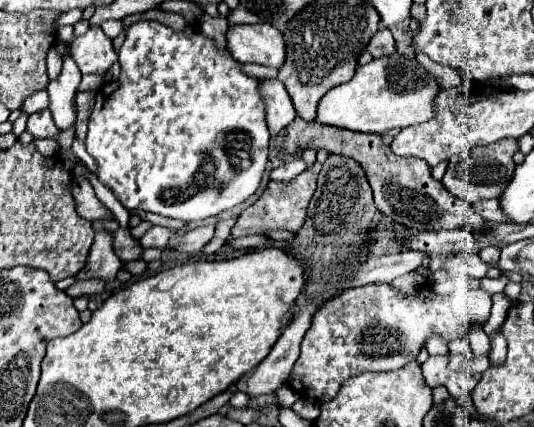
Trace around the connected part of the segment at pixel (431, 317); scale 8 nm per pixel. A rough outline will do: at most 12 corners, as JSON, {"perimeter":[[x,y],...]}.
{"perimeter":[[428,282],[342,290],[314,314],[288,384],[332,400],[400,370],[430,336],[468,338]]}

